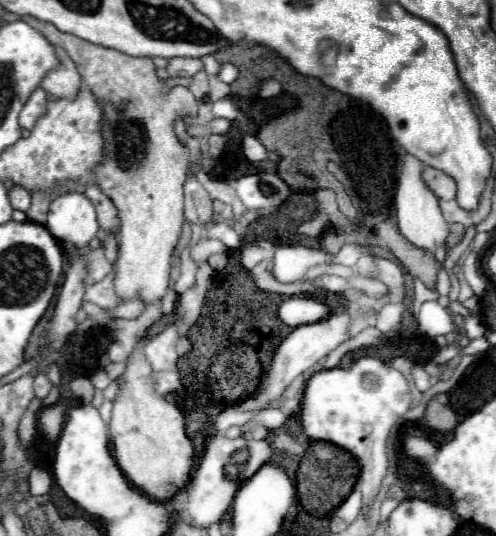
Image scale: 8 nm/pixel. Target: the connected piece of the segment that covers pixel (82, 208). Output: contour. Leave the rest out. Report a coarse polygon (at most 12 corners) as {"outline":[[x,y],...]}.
{"outline":[[84,193],[50,201],[46,227],[84,247],[98,233],[96,209]]}

